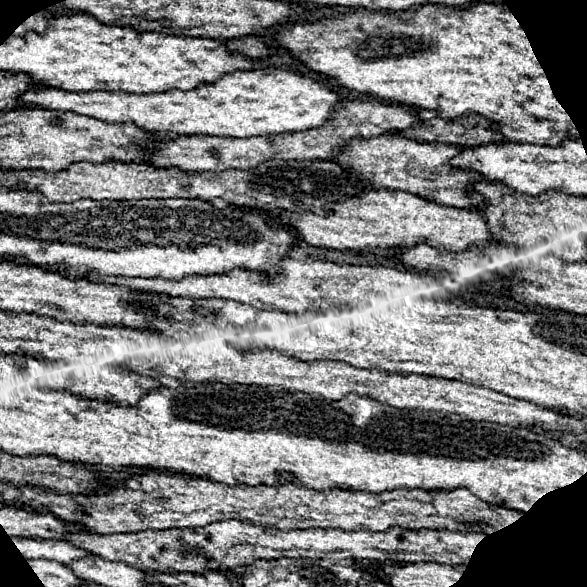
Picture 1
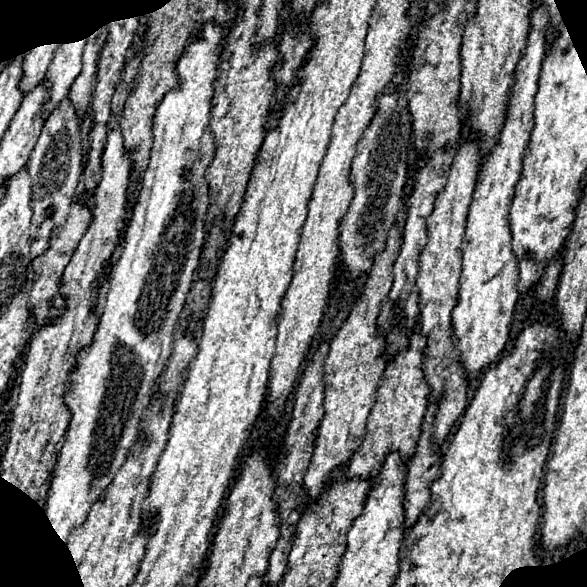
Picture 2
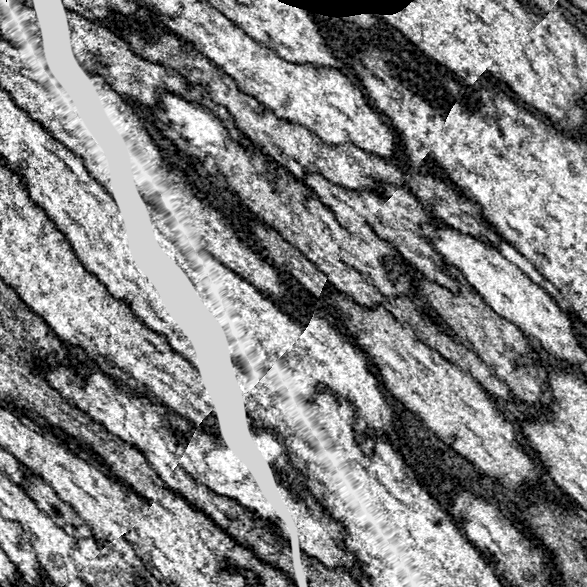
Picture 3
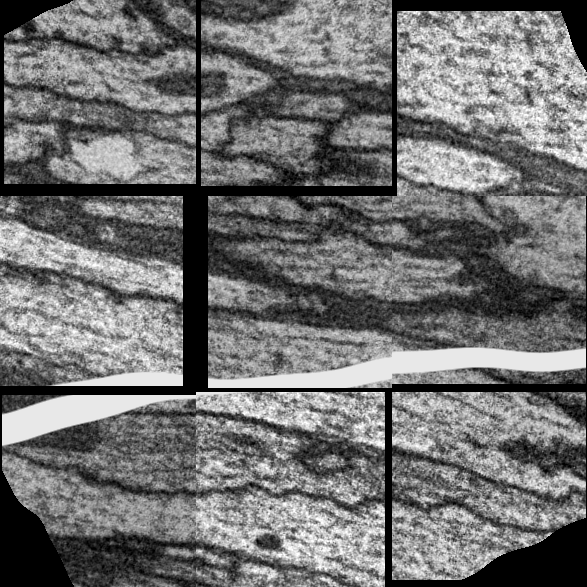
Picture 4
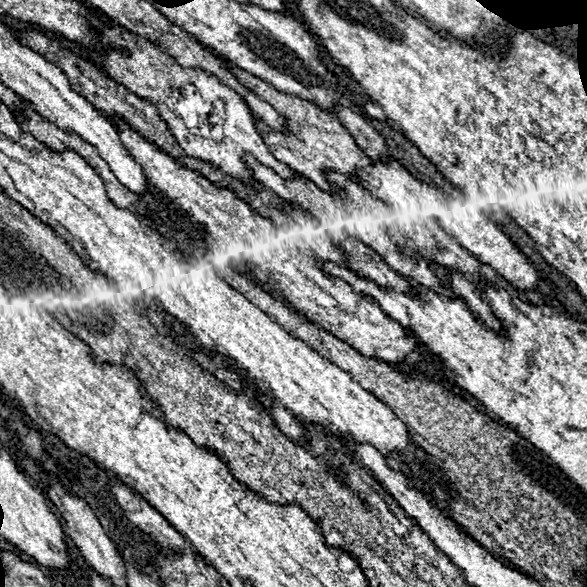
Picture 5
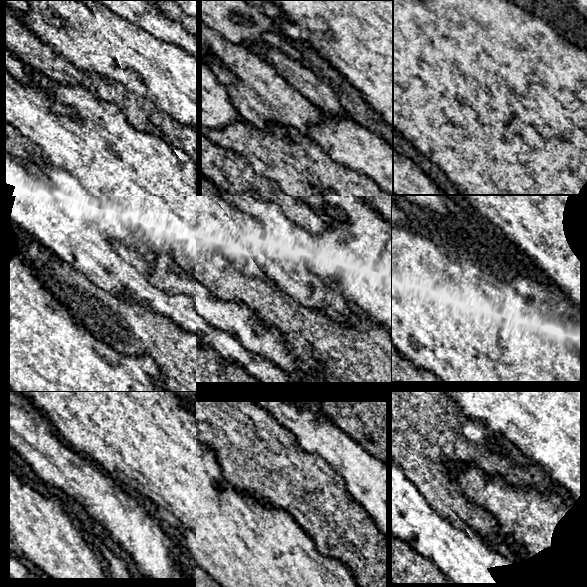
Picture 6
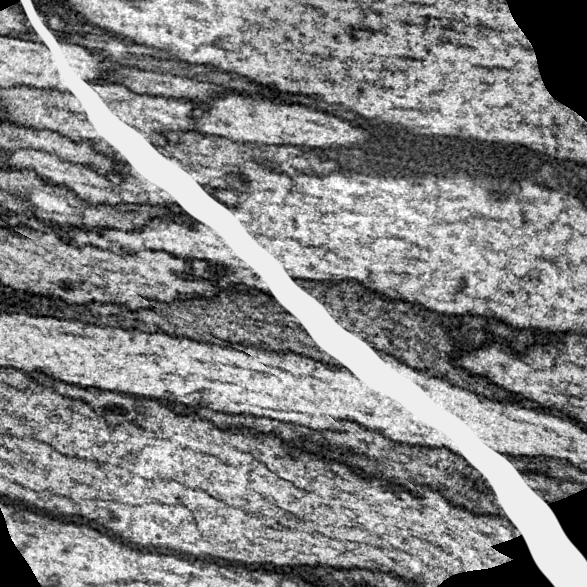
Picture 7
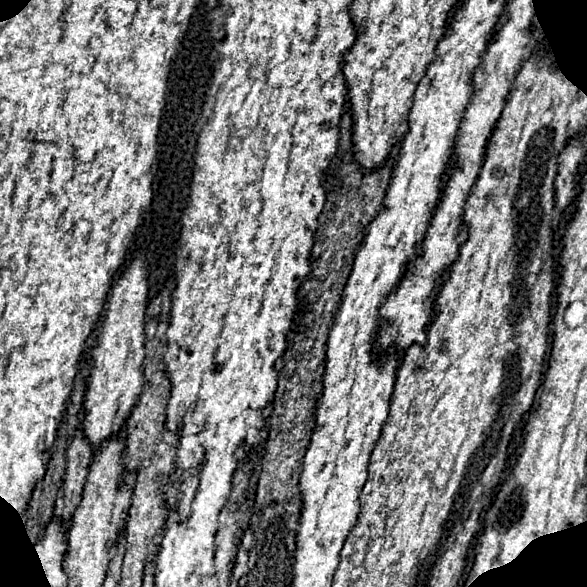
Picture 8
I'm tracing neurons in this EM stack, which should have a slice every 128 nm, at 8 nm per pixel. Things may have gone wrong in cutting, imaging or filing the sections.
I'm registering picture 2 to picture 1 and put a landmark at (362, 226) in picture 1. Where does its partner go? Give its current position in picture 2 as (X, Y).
(334, 406)

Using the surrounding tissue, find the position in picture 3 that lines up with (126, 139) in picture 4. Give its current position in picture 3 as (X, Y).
(214, 113)

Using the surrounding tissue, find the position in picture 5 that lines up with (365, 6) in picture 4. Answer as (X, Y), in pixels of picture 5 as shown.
(492, 111)

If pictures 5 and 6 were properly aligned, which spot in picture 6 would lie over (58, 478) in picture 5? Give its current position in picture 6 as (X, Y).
(61, 474)

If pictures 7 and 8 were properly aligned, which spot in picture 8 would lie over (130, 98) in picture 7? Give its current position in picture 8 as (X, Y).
(100, 444)

